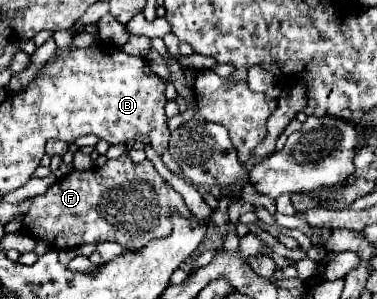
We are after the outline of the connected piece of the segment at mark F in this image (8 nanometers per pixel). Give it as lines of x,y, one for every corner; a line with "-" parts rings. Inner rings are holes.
128,155
118,159
108,159
102,167
90,167
84,171
72,171
66,177
60,177
46,193
32,197
28,213
22,217
22,229
32,237
46,241
56,249
74,249
84,243
102,243
116,241
124,249
136,249
138,243
148,243
154,237
164,237
170,233
170,211
176,209
180,215
190,215
180,193
176,193
154,169
154,165
146,159
144,163
132,163

